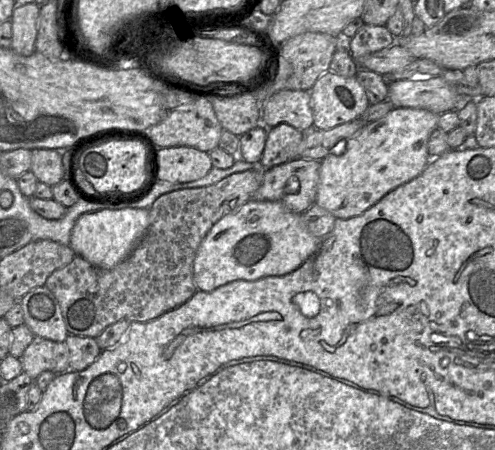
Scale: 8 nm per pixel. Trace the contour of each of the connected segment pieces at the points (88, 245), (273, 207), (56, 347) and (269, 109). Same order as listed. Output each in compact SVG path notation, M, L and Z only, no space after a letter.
M135 208L104 209L85 213L76 221L69 246L76 255L102 269L111 269L125 260L149 227L149 210Z
M249 200L237 212L232 212L216 222L201 242L193 264L197 291L211 292L237 280L255 281L289 274L315 253L320 241L321 239L308 231L301 214L290 211L282 203Z
M35 337L19 360L23 371L35 380L45 371L60 374L69 370L70 351L65 341Z
M282 90L264 104L261 125L274 128L288 124L302 132L308 132L314 128L313 121L310 91Z

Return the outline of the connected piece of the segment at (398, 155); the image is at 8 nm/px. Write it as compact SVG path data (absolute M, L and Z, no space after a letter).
M395 108L384 117L366 124L352 137L338 142L331 149L330 154L328 154L324 159L321 160L321 166L319 171L319 183L315 204L327 210L336 218L349 219L363 214L367 209L369 209L378 201L380 201L386 194L419 176L430 161L430 155L428 153L428 141L431 133L438 128L438 120L439 115L424 109Z

